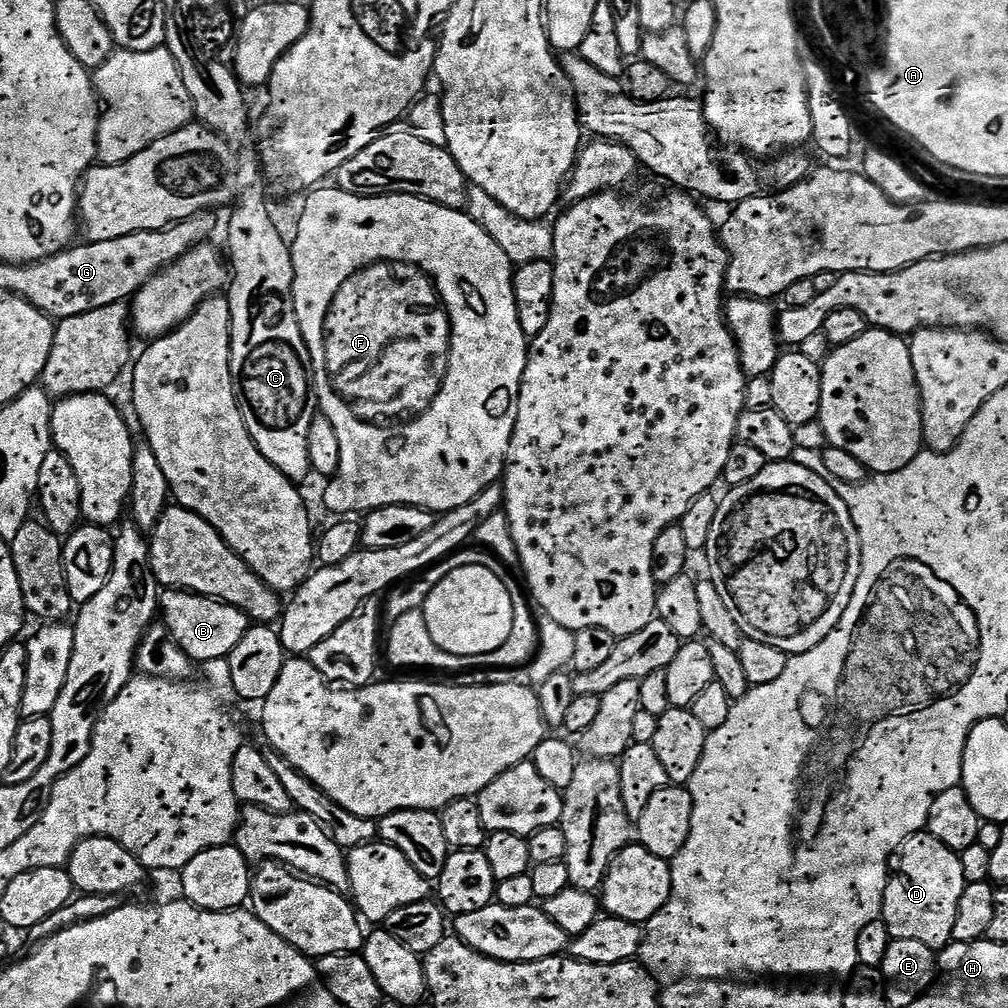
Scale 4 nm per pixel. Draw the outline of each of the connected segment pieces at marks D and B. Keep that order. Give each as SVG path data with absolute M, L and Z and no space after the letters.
M927 830L915 832L898 853L900 869L888 878L882 919L893 940L913 940L943 950L953 943L954 918L958 918L958 898L962 898L964 875L960 853L938 842Z
M165 591L159 601L158 608L162 613L163 627L167 628L169 634L172 635L172 641L194 662L200 662L200 660L201 662L223 660L231 656L234 646L238 646L238 642L242 642L242 638L250 627L250 619L242 609L235 608L234 605L224 604L220 600L213 600L208 596L200 596L194 592Z

